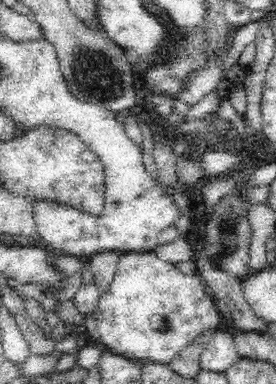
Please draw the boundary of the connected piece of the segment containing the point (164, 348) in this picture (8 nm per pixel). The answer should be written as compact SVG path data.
M154 251L120 253L120 267L106 293L100 295L98 313L94 317L80 317L74 299L56 297L56 303L58 307L54 313L58 319L70 329L76 327L82 331L88 343L130 361L160 363L166 367L188 349L198 335L218 327L222 321L222 313L202 277L198 273L180 273L174 263L162 261Z

